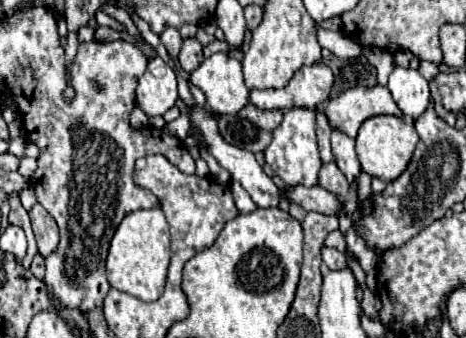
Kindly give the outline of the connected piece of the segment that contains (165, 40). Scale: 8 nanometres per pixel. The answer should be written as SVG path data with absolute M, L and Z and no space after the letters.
M167 27L159 37L161 37L161 43L165 45L167 53L169 53L171 57L177 57L177 55L179 55L179 49L181 49L181 43L183 43L179 31L177 31L175 27Z

